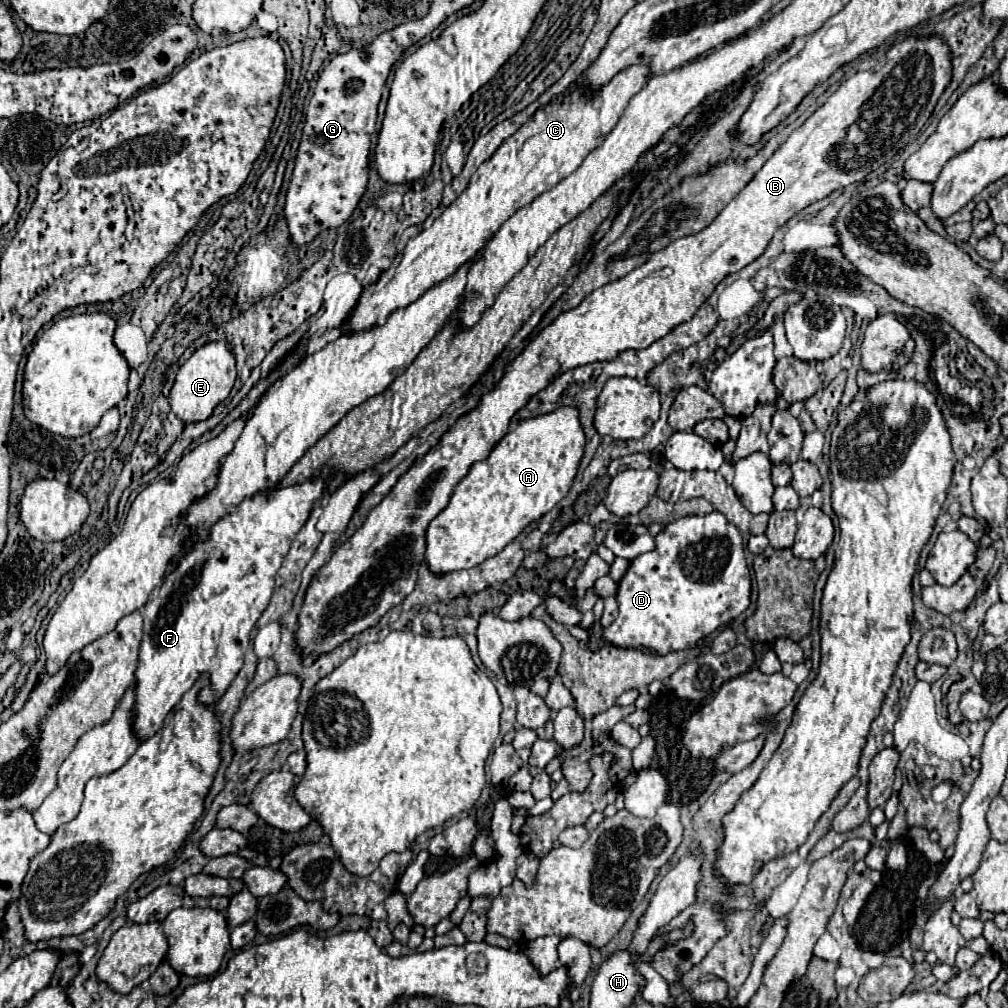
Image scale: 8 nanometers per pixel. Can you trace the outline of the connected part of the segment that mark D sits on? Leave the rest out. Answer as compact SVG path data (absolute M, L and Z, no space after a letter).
M721 512L707 516L683 516L657 534L657 548L637 556L617 588L619 616L605 628L605 640L619 648L639 648L659 656L691 650L717 628L729 624L749 608L751 574L745 562L741 532Z

